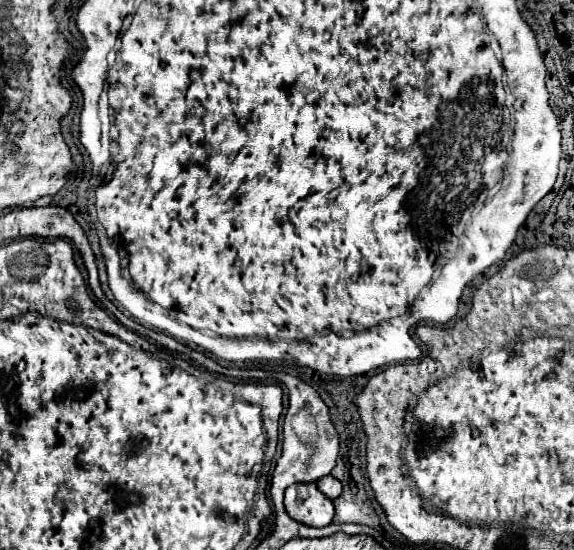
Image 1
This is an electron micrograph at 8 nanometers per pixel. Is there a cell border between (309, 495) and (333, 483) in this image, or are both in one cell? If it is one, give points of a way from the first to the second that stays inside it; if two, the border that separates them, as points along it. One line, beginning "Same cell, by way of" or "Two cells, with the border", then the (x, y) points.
Two cells, with the border (316, 483), (317, 488), (324, 494), (324, 497), (327, 497), (329, 500), (334, 501)

